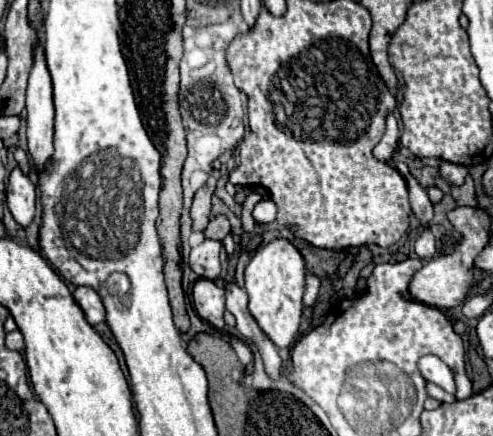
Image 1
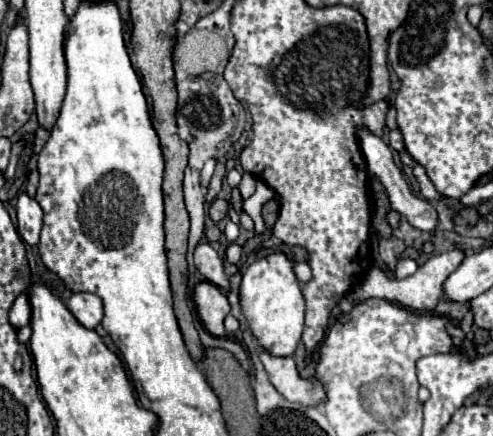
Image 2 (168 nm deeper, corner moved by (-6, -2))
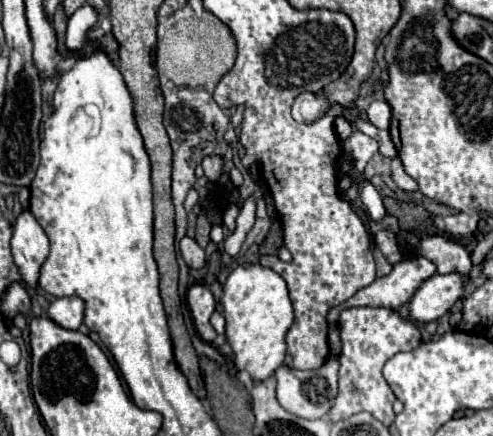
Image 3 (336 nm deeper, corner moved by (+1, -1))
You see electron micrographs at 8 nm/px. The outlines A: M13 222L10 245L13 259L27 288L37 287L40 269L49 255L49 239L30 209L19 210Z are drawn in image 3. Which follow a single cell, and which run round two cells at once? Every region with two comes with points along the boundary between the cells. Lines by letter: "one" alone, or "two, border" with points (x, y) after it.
A: one

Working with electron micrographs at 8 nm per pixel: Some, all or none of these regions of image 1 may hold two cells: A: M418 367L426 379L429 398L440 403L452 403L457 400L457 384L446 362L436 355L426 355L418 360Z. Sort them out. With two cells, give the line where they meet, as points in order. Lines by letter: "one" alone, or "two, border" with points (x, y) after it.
A: two, border (427, 382), (436, 384), (445, 391), (455, 395)

